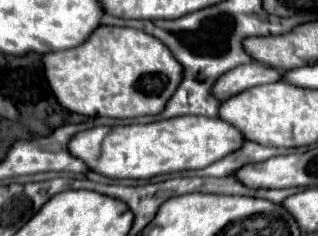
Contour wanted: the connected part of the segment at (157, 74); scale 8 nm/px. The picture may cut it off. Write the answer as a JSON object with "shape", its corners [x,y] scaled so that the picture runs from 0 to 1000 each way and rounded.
{"shape":[[[318,110],[286,161],[223,212],[135,237],[142,322],[179,432],[236,483],[431,500],[506,483],[575,339],[575,280],[487,153],[425,119]]]}

